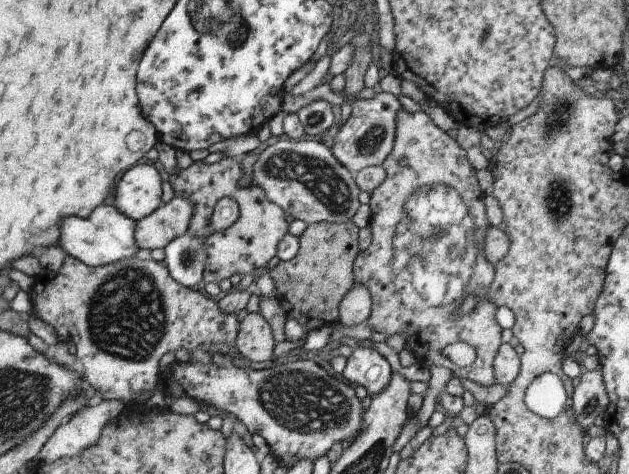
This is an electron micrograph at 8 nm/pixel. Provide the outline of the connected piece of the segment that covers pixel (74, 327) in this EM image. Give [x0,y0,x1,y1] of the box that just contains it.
[30,255,241,405]

